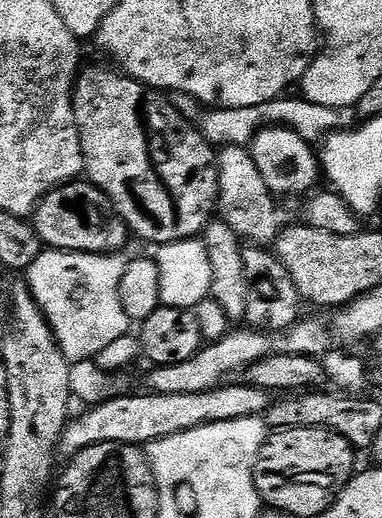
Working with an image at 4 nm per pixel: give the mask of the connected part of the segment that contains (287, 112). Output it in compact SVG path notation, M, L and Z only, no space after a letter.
M281 97L268 103L258 104L256 107L209 110L201 122L201 130L207 141L213 145L220 147L236 145L245 148L253 142L254 136L261 129L262 124L285 125L286 128L295 130L301 138L311 143L323 140L341 126L339 123L342 115L339 110L322 107L303 97L288 98Z

